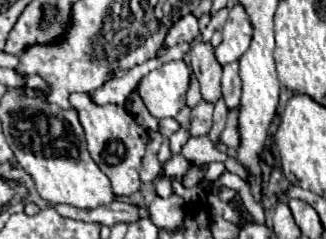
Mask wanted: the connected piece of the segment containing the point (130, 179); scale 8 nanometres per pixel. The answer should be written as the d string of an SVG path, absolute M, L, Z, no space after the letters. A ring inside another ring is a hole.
M72 94L70 104L78 110L80 122L86 132L88 152L92 160L96 160L98 168L110 178L112 190L116 196L130 196L140 190L142 182L138 178L142 156L148 144L148 132L136 124L134 116L122 104L106 104L96 106L88 94Z

